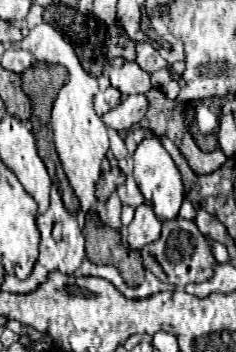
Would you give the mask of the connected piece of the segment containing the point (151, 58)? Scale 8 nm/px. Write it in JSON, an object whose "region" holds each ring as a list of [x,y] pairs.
{"region":[[[136,42],[136,64],[148,74],[168,66],[168,62],[158,54],[158,50],[146,42]]]}

